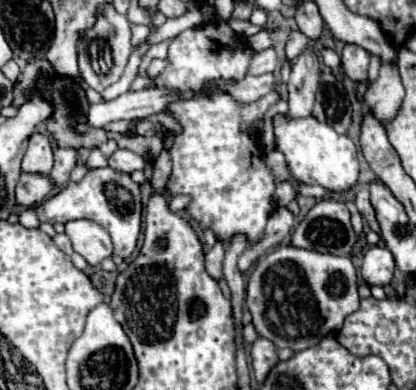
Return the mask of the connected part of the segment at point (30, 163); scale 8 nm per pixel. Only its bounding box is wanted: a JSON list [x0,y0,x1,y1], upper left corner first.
[23,133,53,175]

